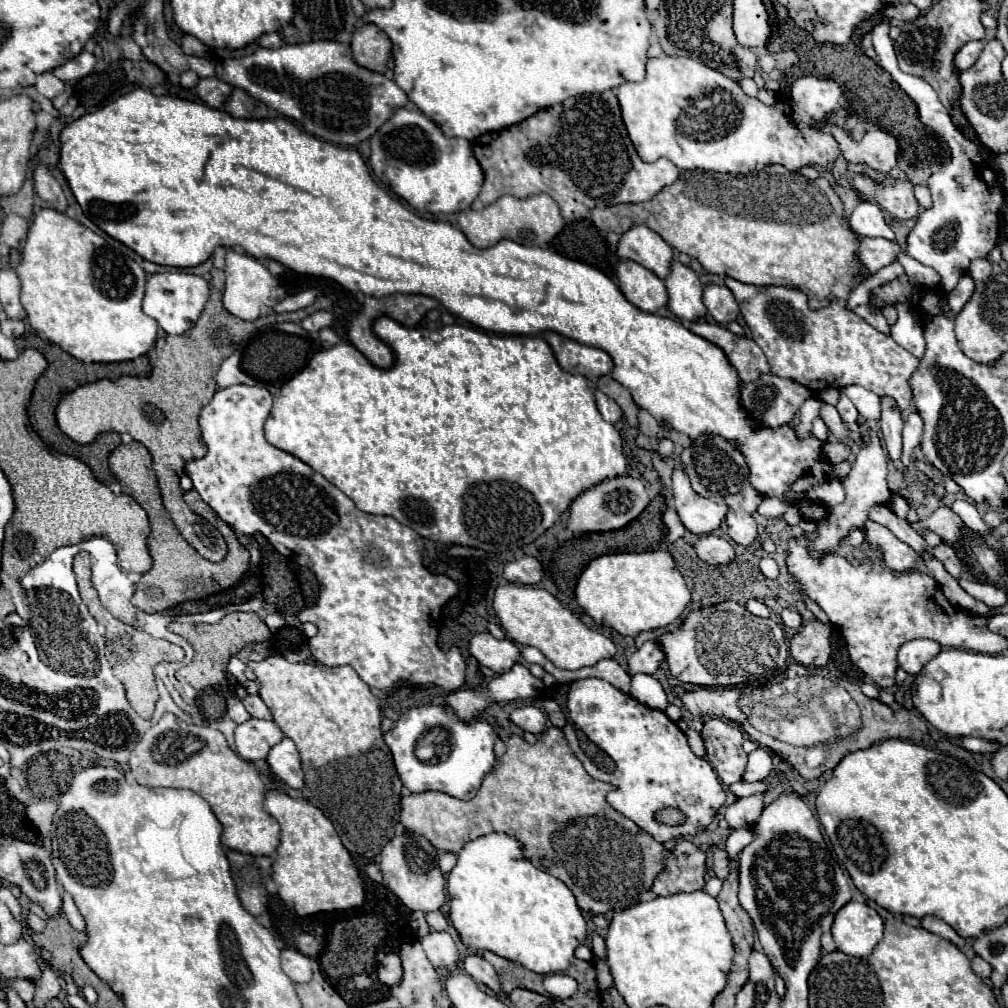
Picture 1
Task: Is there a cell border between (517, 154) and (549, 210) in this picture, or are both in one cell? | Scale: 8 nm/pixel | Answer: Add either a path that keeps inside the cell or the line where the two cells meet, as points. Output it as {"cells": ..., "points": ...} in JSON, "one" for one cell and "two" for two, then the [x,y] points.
{"cells":"two","points":[[471,208],[474,210],[484,209],[503,195],[527,198],[537,193],[548,193],[557,201],[565,223]]}

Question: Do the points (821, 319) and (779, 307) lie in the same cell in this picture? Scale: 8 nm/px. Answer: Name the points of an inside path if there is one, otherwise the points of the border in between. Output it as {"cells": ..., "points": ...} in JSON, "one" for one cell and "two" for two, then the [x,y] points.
{"cells":"one","points":[[799,320]]}

